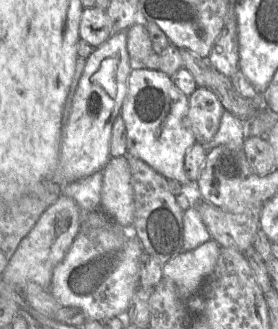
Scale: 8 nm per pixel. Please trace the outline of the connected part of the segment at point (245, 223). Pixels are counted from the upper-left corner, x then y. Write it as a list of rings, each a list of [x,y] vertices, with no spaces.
[[[200,201],[195,206],[211,238],[220,247],[234,248],[241,253],[253,247],[255,236],[260,229],[262,207],[233,213]]]

